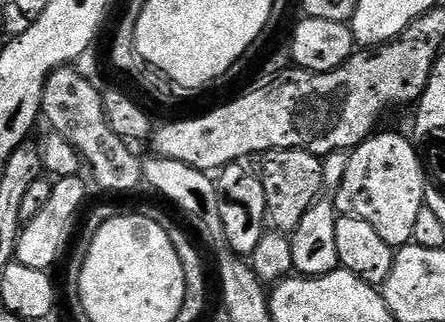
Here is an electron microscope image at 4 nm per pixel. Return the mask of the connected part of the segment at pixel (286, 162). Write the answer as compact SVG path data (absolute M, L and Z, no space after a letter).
M274 149L262 158L261 178L265 189L267 220L272 230L288 235L324 196L323 161L304 149Z

